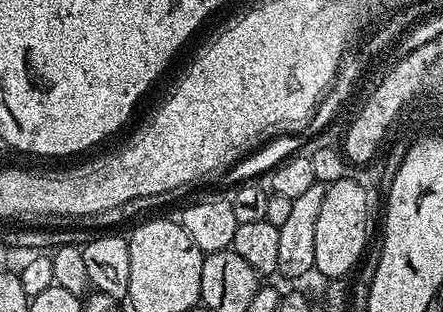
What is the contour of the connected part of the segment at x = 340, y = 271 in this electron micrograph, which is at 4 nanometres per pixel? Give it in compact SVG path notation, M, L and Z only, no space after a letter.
M354 178L334 180L324 186L322 209L314 232L315 273L324 278L340 278L350 273L368 246L368 194Z

